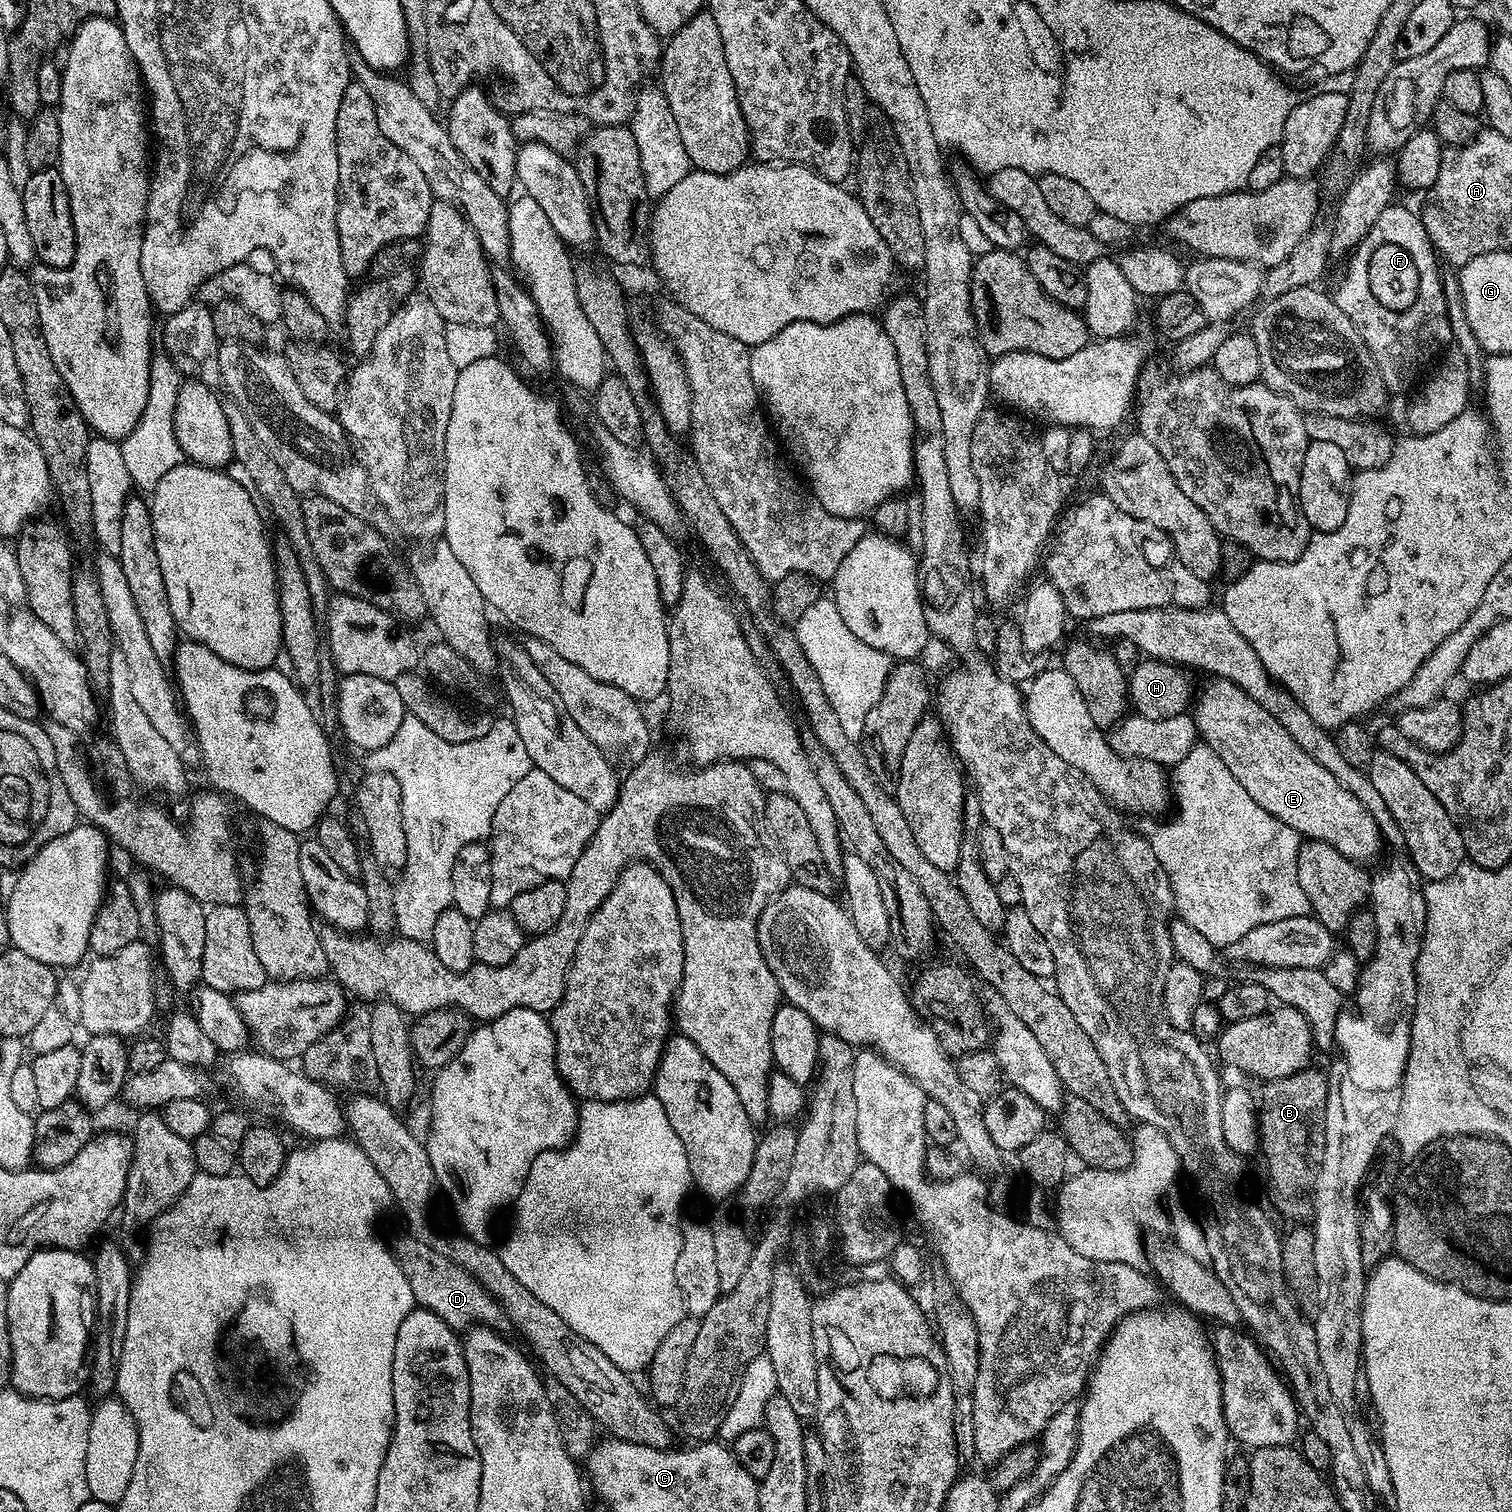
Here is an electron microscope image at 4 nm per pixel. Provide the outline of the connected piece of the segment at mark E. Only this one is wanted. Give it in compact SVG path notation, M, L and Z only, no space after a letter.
M1212 678L1209 681L1204 693L1201 696L1199 693L1194 700L1196 730L1199 739L1207 744L1210 750L1214 750L1214 754L1218 754L1222 762L1226 762L1226 770L1230 770L1230 774L1238 778L1242 790L1246 790L1246 794L1250 794L1250 798L1254 798L1254 802L1258 802L1258 806L1266 810L1266 814L1293 828L1300 837L1326 842L1334 846L1338 854L1357 862L1374 859L1380 852L1380 846L1382 847L1382 837L1379 826L1375 824L1366 806L1358 802L1354 794L1338 782L1325 767L1310 758L1309 754L1290 738L1290 734L1274 715L1250 698L1245 690L1239 689L1230 680Z

